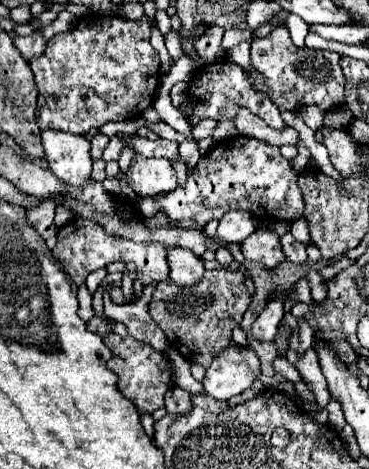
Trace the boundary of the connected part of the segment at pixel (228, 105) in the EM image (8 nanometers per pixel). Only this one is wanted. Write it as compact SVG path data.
M231 59L199 67L193 73L191 81L189 81L189 95L193 97L193 109L187 115L189 125L197 125L201 119L231 121L231 119L235 119L235 115L237 115L239 109L249 109L251 113L259 115L269 127L273 127L273 129L283 129L285 127L285 123L283 123L281 115L279 115L277 105L267 95L263 95L261 91L257 91L251 85L251 81L247 79L245 71L237 63L233 63Z

